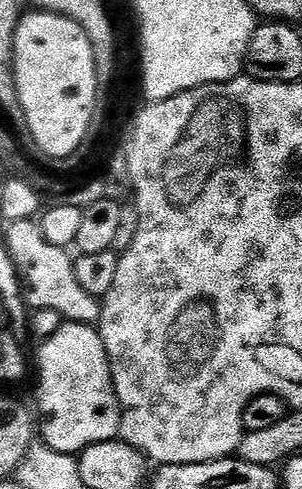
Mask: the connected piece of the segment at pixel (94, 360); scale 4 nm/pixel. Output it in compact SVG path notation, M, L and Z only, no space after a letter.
M64 322L61 328L54 333L54 335L48 339L45 339L40 344L40 353L37 354L36 360L34 356L34 364L40 367L40 385L36 388L36 400L40 403L40 412L44 417L39 417L38 420L38 432L42 435L43 443L48 444L54 450L58 450L62 454L67 456L76 456L77 454L84 452L88 447L94 446L95 443L110 442L117 439L120 436L120 425L122 423L122 409L120 407L120 399L116 397L116 391L114 390L114 382L112 381L112 371L108 365L108 355L106 354L106 346L102 342L99 331L93 325L90 324L73 324L71 322Z

